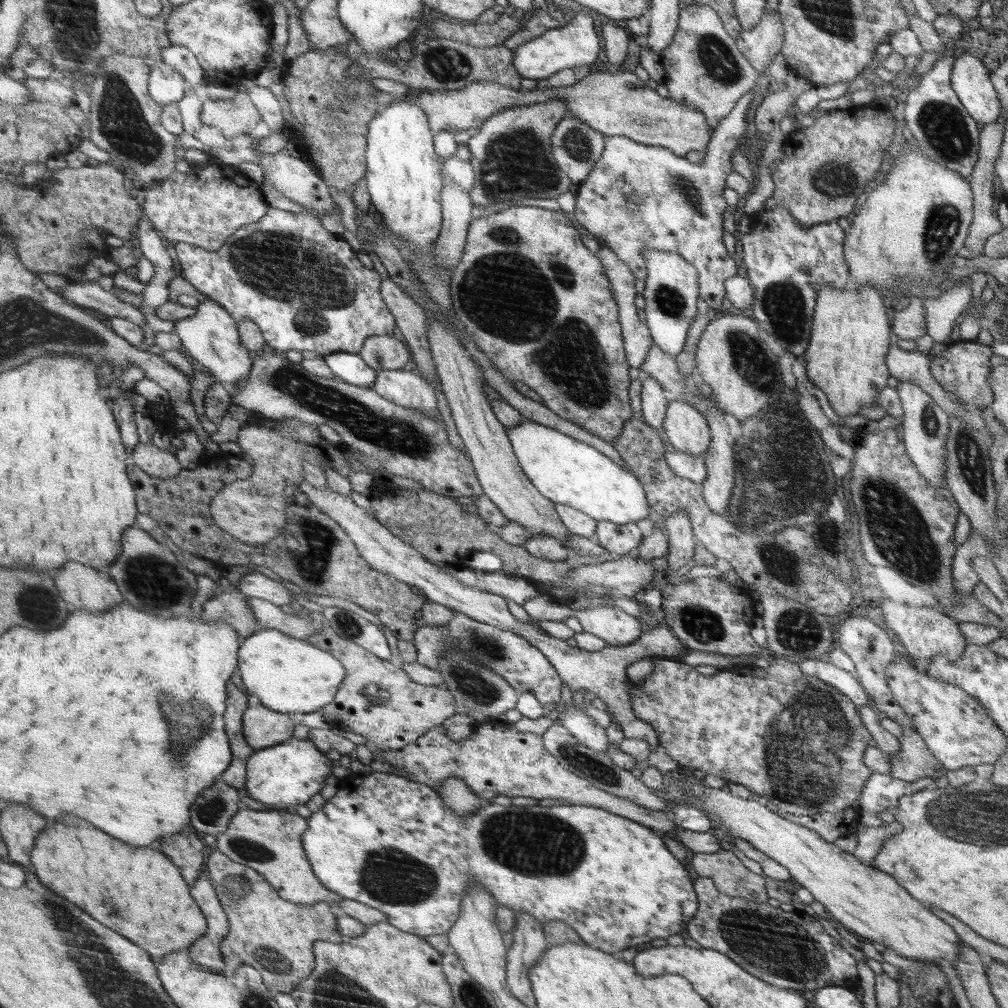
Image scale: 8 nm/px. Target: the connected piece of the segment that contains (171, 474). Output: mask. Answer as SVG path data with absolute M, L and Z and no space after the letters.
M152 442L149 445L140 443L135 453L132 454L131 461L148 471L148 474L160 478L174 478L185 469L177 459L175 451L160 449Z

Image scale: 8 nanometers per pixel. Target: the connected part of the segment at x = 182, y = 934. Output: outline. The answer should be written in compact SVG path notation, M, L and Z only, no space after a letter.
M72 816L72 818L64 818L64 822L58 822L54 828L48 828L39 836L33 852L33 864L33 869L40 874L42 882L48 888L66 896L74 904L82 906L96 920L104 922L106 926L112 926L120 934L144 946L152 954L158 966L169 954L190 949L208 934L207 915L193 897L191 886L184 878L183 870L160 849L159 845L142 846L134 850L126 842L116 840L110 834L104 834L104 830L100 828L94 828L88 820Z

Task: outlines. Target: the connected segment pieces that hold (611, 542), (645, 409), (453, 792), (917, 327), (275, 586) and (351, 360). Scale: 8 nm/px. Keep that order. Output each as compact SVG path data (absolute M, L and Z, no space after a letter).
M599 521L595 536L599 544L606 551L615 552L618 555L626 555L632 548L640 546L642 531L635 522L620 524L610 521Z
M641 373L639 379L643 382L641 401L643 419L648 426L651 426L661 436L664 436L663 421L669 404L664 397L663 386L660 386L660 383L656 382L655 378L645 373Z
M454 778L446 779L436 792L456 815L467 817L481 807L480 801L482 801L478 800L479 795L474 794L471 789L468 784Z
M911 297L907 308L892 317L892 332L902 340L916 340L927 334L927 318L922 299Z
M259 572L244 575L238 580L236 589L248 597L267 600L283 608L292 602L291 595L294 594L282 583Z
M336 352L323 359L334 374L353 385L371 388L376 380L377 372L358 353Z

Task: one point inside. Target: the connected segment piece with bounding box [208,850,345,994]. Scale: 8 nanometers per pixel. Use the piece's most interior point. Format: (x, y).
(277, 937)

